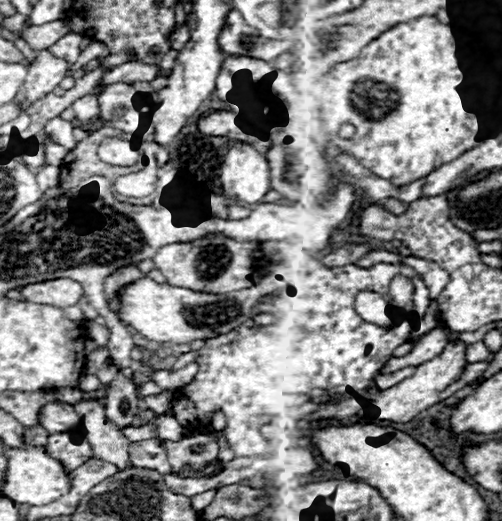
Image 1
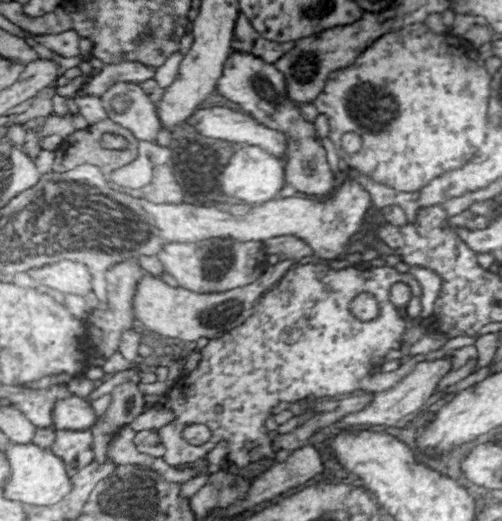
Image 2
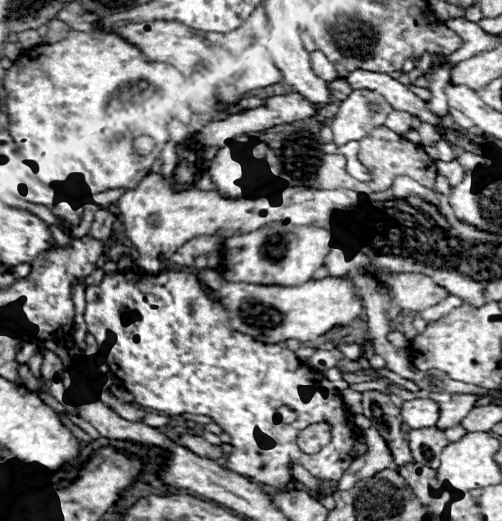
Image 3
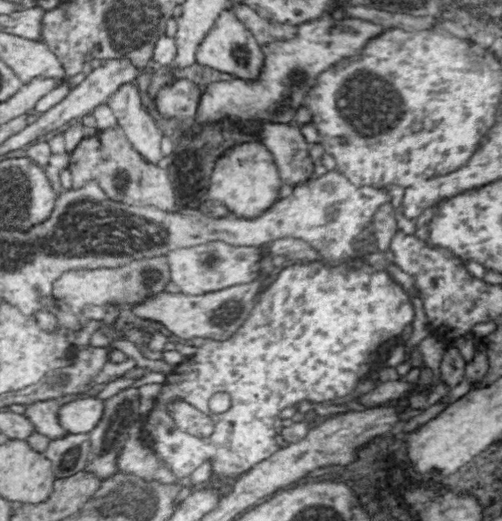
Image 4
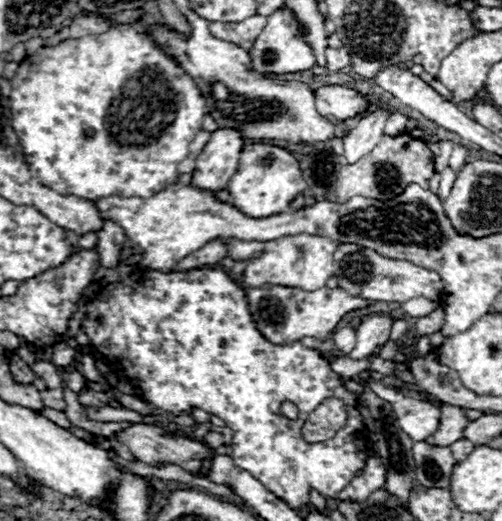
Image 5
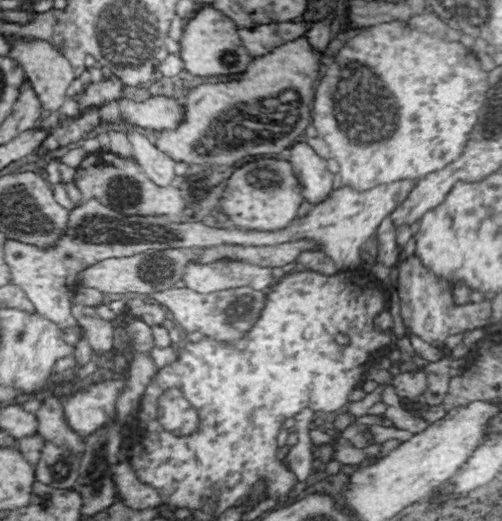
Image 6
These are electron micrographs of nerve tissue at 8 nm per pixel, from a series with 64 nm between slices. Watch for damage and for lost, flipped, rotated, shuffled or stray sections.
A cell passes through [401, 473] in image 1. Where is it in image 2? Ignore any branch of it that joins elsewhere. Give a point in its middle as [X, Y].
[436, 512]

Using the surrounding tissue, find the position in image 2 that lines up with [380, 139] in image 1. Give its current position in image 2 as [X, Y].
[383, 147]

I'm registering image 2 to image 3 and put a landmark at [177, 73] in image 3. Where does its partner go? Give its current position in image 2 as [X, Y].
[328, 76]

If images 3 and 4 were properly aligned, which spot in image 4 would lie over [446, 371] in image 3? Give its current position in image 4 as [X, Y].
[43, 371]

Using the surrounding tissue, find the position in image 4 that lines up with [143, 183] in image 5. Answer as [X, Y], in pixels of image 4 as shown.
[360, 173]

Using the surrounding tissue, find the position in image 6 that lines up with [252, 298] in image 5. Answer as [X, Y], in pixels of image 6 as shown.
[258, 298]

